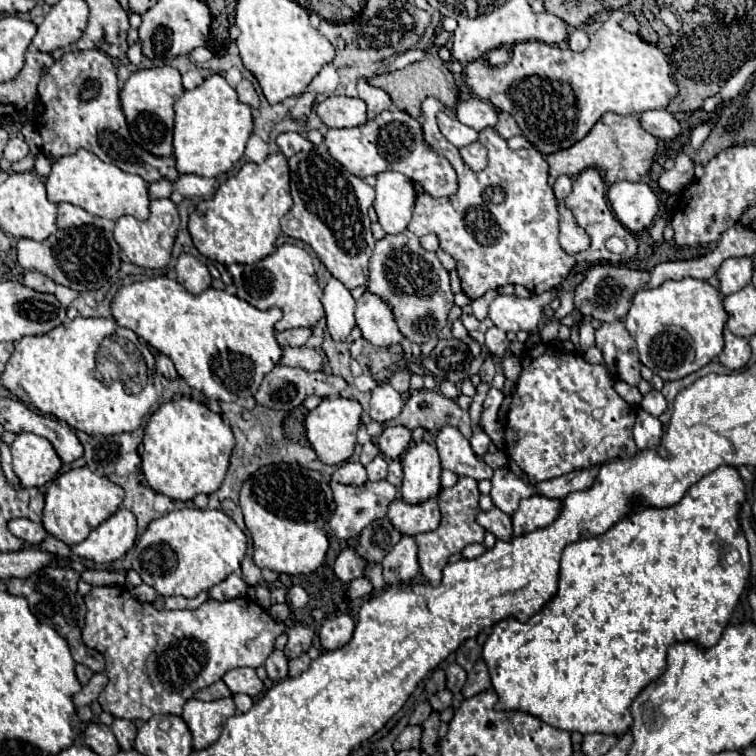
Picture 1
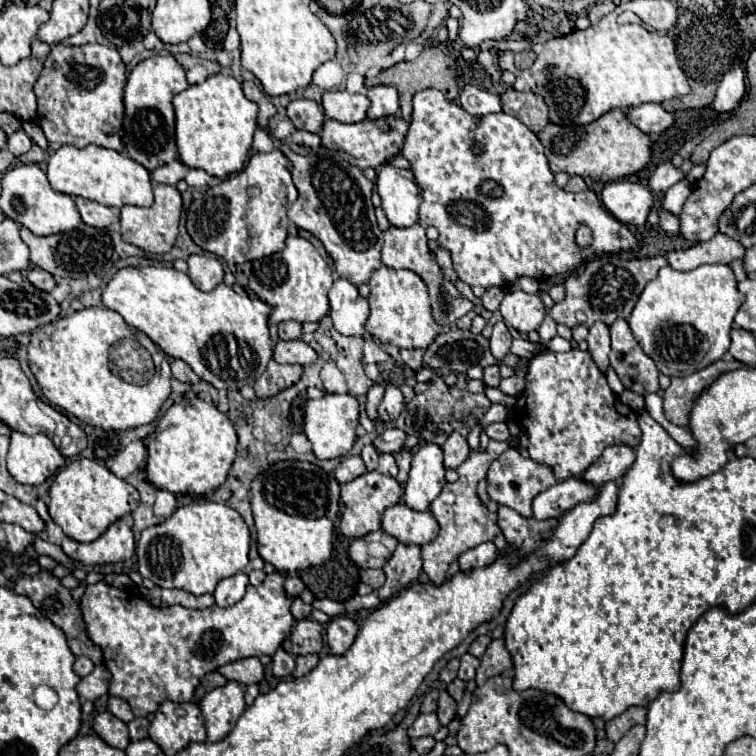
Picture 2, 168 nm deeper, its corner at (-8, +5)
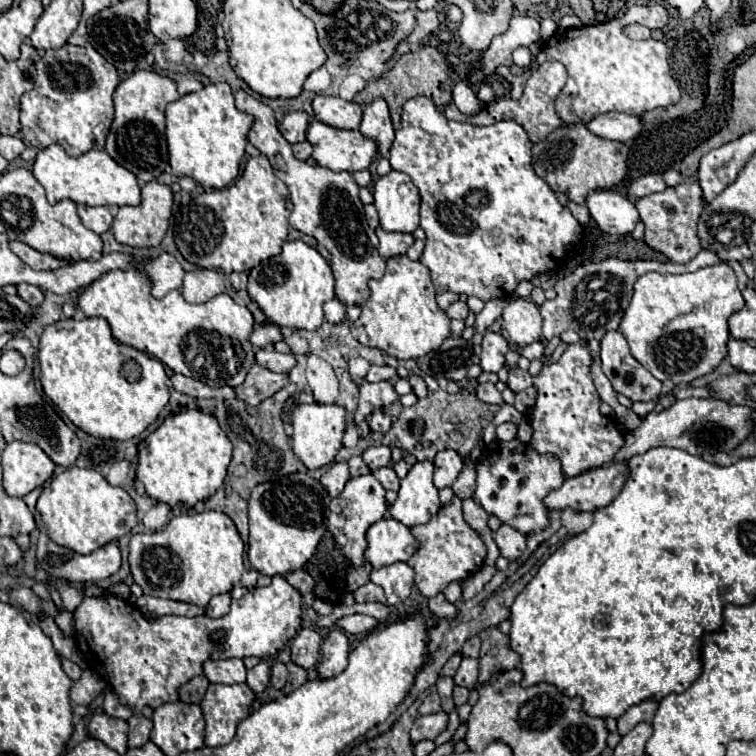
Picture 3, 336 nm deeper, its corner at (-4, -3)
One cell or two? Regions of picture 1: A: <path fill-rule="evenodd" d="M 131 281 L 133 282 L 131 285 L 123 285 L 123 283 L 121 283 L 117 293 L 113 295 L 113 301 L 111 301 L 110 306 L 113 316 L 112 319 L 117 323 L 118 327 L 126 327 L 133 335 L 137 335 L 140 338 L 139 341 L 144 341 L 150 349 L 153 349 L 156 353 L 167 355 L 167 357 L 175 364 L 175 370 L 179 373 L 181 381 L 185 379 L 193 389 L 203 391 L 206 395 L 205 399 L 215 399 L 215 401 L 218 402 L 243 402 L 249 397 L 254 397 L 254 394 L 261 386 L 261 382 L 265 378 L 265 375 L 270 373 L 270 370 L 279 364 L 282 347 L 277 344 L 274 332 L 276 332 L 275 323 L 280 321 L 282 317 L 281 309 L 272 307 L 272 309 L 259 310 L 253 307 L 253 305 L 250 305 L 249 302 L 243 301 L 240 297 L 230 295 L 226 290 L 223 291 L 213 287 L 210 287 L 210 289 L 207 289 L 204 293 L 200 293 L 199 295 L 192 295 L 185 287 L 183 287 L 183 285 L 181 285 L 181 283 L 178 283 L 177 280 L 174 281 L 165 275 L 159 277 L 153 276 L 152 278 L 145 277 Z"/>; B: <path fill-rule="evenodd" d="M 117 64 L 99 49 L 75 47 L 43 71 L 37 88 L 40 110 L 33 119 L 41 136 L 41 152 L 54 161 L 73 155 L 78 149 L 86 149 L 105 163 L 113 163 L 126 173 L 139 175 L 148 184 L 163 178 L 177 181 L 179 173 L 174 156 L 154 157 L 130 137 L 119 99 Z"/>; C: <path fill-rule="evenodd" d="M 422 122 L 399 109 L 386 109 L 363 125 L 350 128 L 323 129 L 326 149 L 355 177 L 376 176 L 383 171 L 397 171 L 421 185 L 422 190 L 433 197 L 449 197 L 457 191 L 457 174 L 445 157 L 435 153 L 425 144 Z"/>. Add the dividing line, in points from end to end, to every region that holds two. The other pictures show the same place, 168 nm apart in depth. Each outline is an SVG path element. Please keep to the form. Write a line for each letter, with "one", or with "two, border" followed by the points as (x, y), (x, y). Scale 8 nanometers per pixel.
A: one
B: one
C: one

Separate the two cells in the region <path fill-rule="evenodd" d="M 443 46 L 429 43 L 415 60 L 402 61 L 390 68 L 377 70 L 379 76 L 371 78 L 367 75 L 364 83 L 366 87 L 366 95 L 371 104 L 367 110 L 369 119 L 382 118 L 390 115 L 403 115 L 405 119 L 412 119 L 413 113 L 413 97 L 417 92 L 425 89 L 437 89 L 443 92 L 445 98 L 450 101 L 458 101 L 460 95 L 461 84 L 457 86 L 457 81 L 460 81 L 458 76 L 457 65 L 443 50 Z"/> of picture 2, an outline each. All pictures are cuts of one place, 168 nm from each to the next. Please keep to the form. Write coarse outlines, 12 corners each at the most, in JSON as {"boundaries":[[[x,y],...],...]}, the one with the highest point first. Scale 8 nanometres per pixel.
{"boundaries":[[[429,43],[415,60],[367,75],[365,87],[393,86],[400,114],[412,119],[413,97],[437,89],[458,101],[457,65]],[[393,86],[366,87],[369,119],[400,114]]]}

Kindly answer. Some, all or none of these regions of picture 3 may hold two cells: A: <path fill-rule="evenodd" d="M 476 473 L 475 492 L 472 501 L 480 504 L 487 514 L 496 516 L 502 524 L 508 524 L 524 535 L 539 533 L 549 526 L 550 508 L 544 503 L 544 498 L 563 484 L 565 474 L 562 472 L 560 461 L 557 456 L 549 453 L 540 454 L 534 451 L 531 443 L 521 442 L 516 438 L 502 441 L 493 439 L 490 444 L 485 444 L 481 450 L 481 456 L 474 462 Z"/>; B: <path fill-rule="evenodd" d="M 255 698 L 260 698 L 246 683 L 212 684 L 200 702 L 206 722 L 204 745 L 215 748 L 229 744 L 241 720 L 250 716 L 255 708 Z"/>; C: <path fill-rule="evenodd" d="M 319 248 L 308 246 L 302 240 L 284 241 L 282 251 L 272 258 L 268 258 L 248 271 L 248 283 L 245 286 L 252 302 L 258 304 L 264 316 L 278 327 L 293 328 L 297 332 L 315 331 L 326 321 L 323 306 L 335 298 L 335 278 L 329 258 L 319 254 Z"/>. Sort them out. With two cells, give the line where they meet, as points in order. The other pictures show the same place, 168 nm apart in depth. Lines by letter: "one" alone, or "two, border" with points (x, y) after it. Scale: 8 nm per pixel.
A: one
B: one
C: one

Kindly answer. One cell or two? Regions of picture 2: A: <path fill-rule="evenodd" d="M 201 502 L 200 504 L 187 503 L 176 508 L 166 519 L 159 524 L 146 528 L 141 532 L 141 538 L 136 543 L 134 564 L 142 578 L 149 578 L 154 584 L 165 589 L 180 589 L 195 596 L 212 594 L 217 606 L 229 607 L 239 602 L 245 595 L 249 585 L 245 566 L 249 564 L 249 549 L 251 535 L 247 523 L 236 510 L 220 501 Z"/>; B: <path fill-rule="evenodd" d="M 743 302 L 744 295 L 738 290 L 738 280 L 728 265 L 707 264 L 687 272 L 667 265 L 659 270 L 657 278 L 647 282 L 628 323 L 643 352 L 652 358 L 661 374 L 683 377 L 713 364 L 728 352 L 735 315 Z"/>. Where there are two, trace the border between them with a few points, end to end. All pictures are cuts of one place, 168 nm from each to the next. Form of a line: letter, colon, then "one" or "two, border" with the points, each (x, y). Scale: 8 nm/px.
A: two, border (243, 571), (241, 570), (225, 577), (214, 588), (212, 594)
B: one

